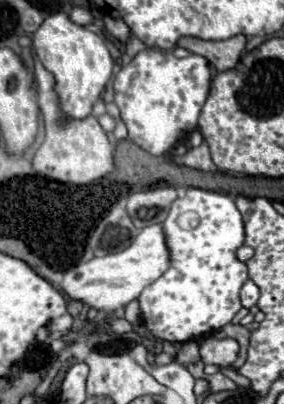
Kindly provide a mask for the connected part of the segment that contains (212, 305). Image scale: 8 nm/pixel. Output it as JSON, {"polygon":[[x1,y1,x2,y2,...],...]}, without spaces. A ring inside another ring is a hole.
{"polygon":[[189,188,183,198,171,204,161,226,169,250,169,268,139,296,143,324,165,342,189,342,213,336,241,310,239,292,249,278,247,266,235,256,237,248,245,242,243,220,235,200,227,194]]}

